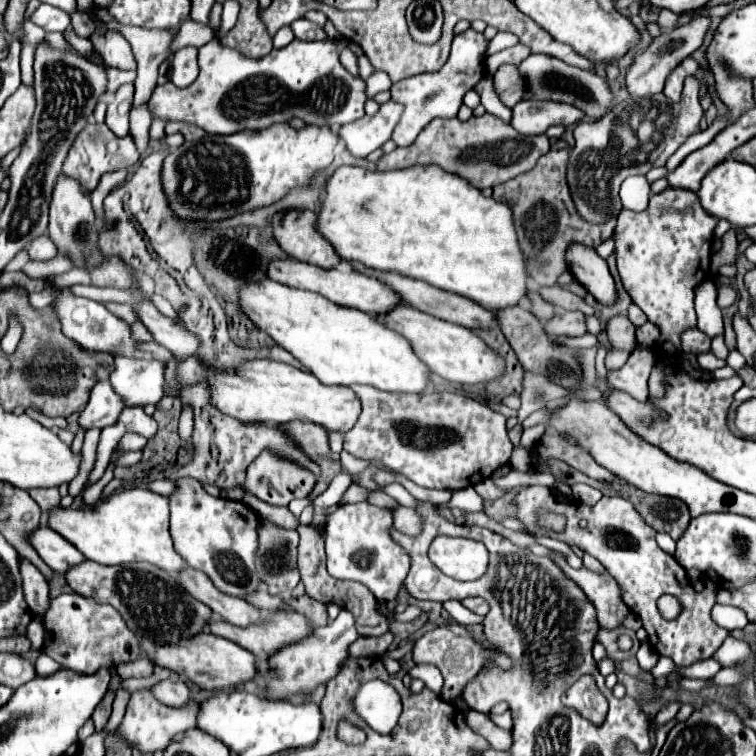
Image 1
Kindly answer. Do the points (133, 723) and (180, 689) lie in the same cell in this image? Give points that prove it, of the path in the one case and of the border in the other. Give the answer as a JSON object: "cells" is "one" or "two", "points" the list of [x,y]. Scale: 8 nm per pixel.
{"cells":"two","points":[[150,689],[156,700],[174,708],[183,706],[186,702],[189,702],[190,698]]}

